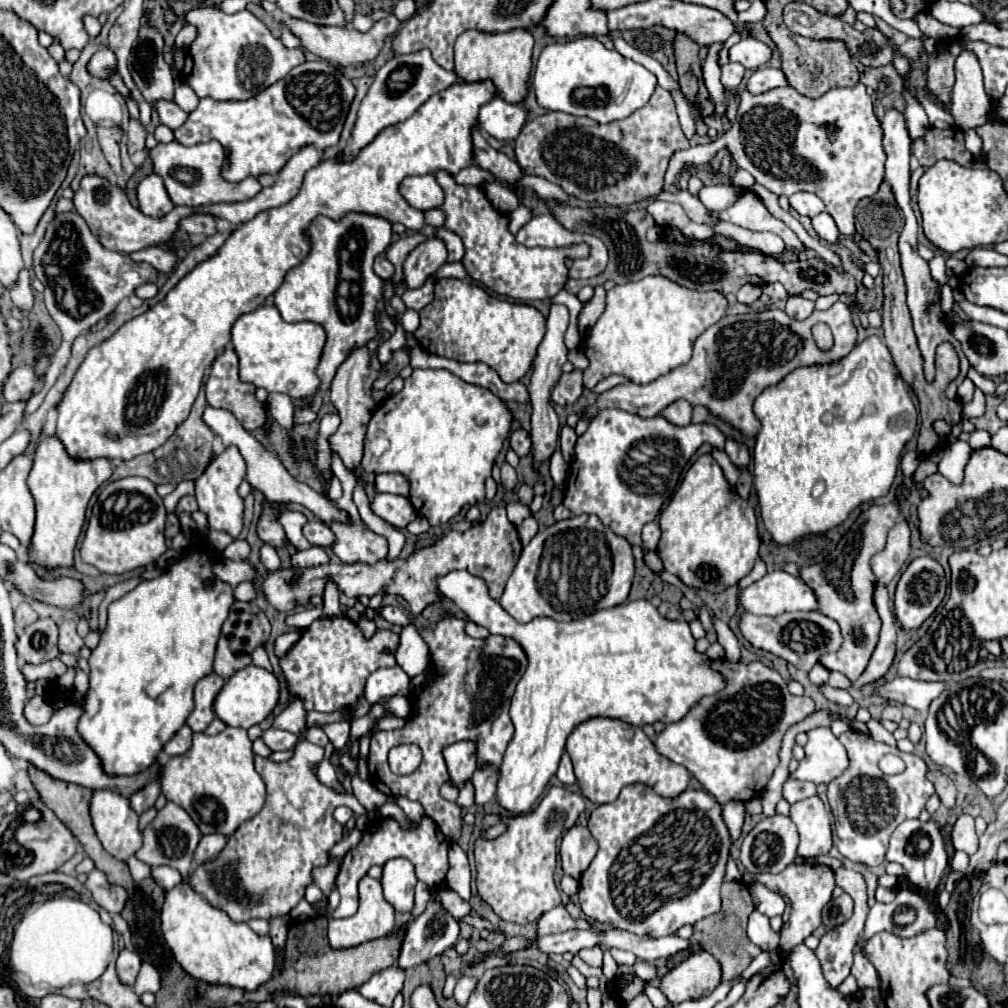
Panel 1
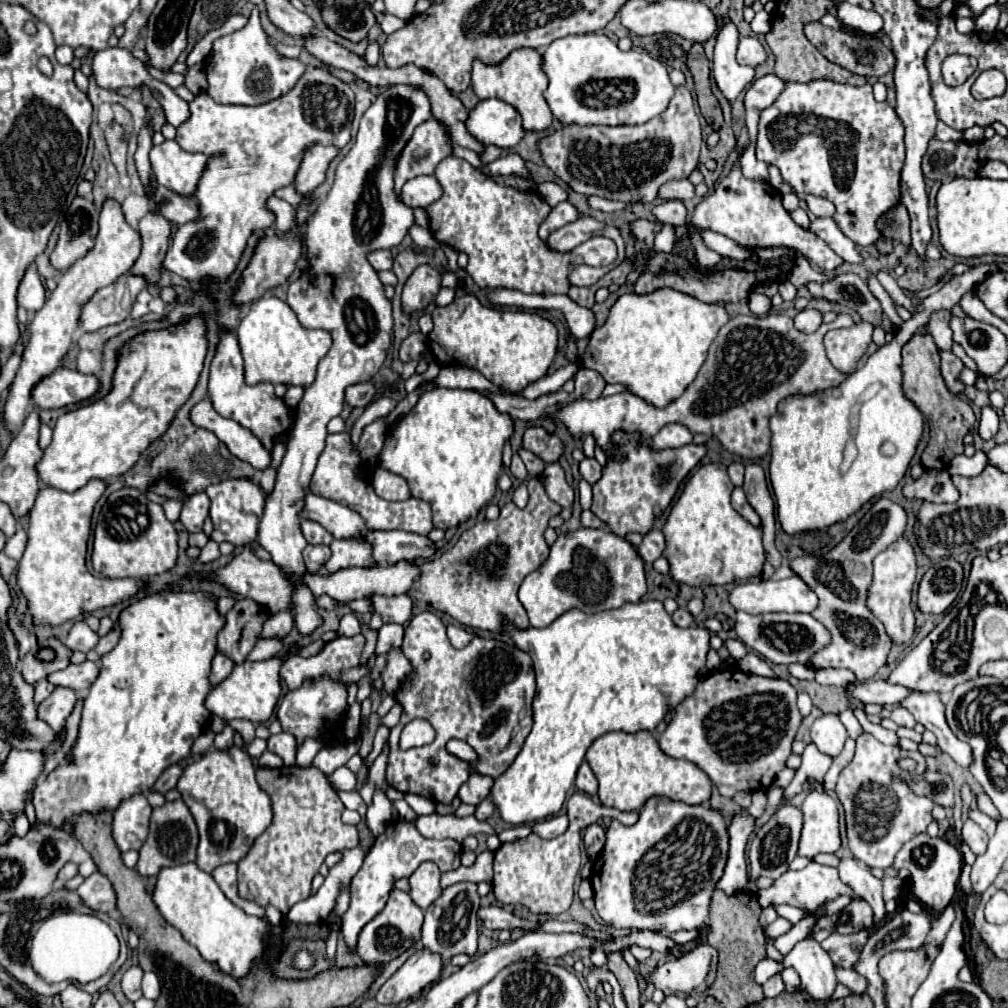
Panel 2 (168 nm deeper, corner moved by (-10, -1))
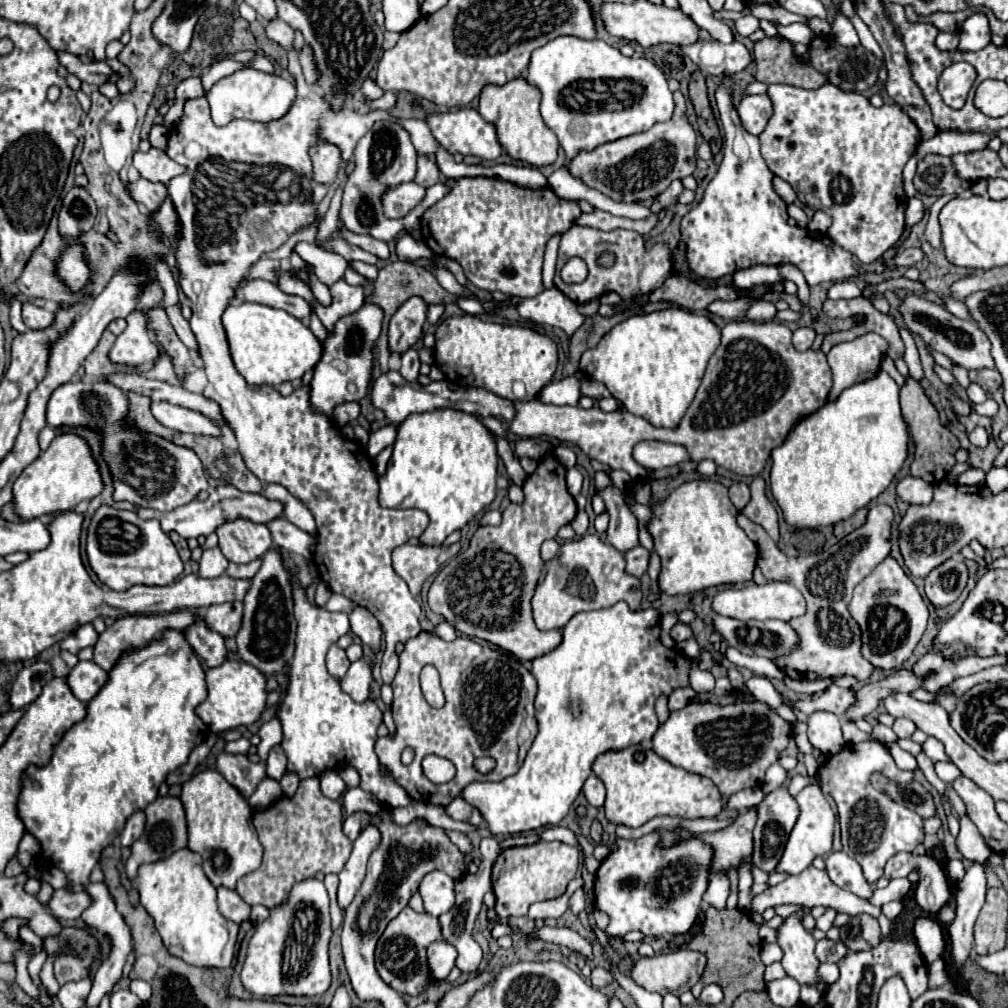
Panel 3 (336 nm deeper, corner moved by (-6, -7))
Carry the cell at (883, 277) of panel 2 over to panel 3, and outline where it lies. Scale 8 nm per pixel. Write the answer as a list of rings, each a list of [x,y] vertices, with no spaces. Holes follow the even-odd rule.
[[[996,369],[970,370],[969,379],[980,384],[986,392],[996,392],[1002,385],[1001,375]]]

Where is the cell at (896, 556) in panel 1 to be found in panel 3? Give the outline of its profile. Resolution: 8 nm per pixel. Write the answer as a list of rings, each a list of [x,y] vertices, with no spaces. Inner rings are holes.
[[[892,556],[876,566],[874,572],[854,588],[848,610],[862,632],[862,656],[874,668],[888,672],[900,670],[904,666],[904,662],[914,654],[928,624],[926,602]]]

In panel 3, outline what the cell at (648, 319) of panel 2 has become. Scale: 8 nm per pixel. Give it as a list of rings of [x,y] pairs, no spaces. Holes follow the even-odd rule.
[[[668,308],[662,312],[652,312],[644,316],[632,316],[620,324],[616,324],[596,348],[590,348],[582,354],[580,370],[598,382],[602,382],[616,400],[624,404],[624,408],[636,416],[646,418],[650,424],[658,428],[676,428],[684,418],[688,406],[692,404],[696,390],[702,382],[704,370],[708,366],[710,356],[720,346],[720,330],[706,316],[696,316],[692,312],[684,312],[680,308]]]

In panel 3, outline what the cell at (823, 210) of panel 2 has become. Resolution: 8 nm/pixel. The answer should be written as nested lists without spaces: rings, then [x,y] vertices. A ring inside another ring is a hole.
[[[818,210],[814,214],[814,218],[808,222],[808,230],[812,230],[812,232],[826,232],[830,228],[830,224],[832,224],[832,218]]]

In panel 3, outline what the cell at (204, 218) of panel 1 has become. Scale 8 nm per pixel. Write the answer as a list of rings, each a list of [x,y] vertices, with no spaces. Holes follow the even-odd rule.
[[[138,178],[136,182],[128,182],[126,190],[134,202],[144,204],[150,212],[156,210],[156,206],[160,206],[160,202],[164,202],[164,198],[168,196],[168,190],[164,184],[150,182],[146,178]]]

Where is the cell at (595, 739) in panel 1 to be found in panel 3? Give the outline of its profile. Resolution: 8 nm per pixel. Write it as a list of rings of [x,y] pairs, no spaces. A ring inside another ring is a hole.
[[[630,746],[622,752],[602,754],[594,762],[594,774],[606,784],[606,818],[612,824],[640,828],[656,816],[716,818],[722,810],[722,794],[710,778],[672,766],[652,750]]]

